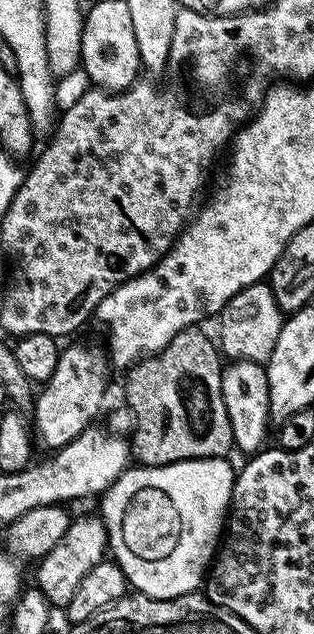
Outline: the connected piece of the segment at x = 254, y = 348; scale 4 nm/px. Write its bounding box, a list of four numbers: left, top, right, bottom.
[218,281,285,364]

